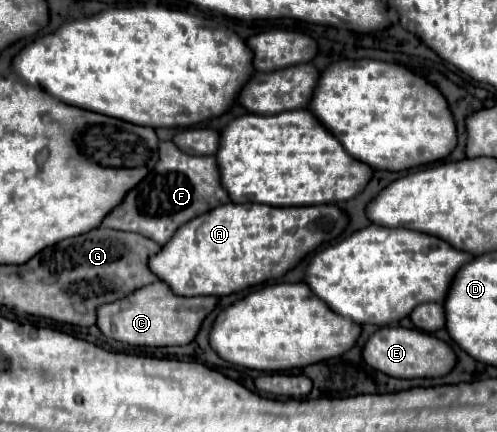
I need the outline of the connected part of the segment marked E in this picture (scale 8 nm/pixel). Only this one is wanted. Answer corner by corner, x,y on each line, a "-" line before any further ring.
385,327
379,329
365,345
363,359
377,371
383,371
385,375
399,377
399,379
417,379
417,377
445,377
457,363
457,355
453,349
419,329
407,329
407,327

